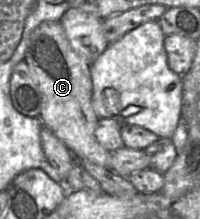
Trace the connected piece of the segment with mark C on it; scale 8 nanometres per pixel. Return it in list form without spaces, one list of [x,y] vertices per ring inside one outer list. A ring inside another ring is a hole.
[[[44,21],[32,31],[24,61],[41,92],[43,125],[51,129],[74,156],[110,167],[110,152],[95,137],[99,118],[92,107],[90,65],[72,48],[61,21]]]

